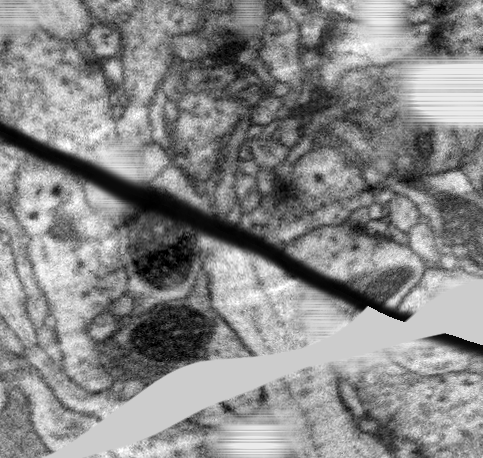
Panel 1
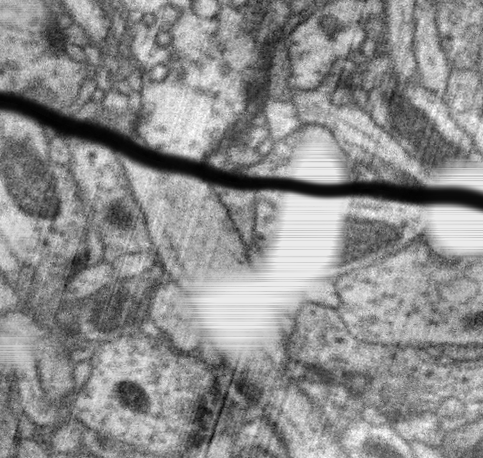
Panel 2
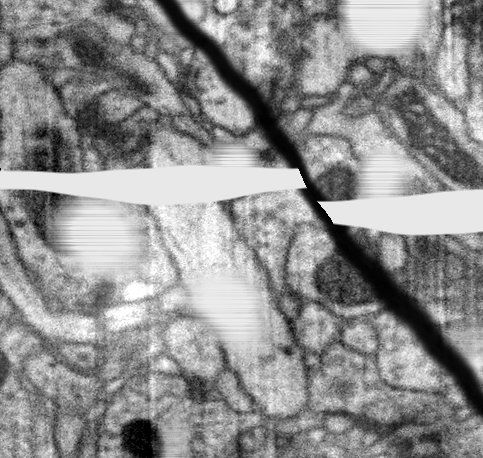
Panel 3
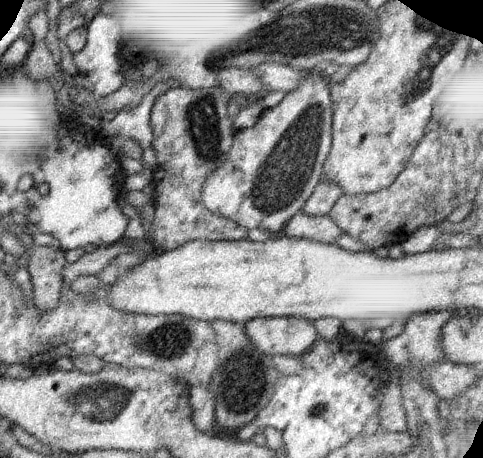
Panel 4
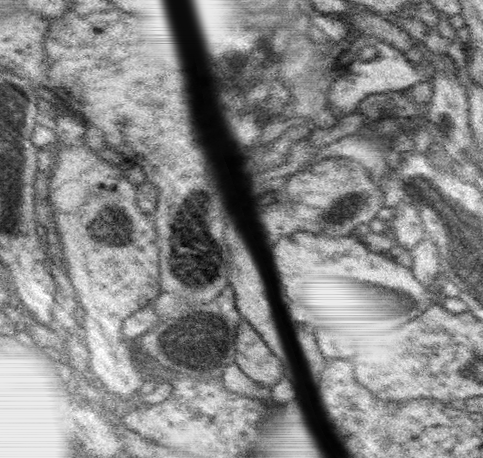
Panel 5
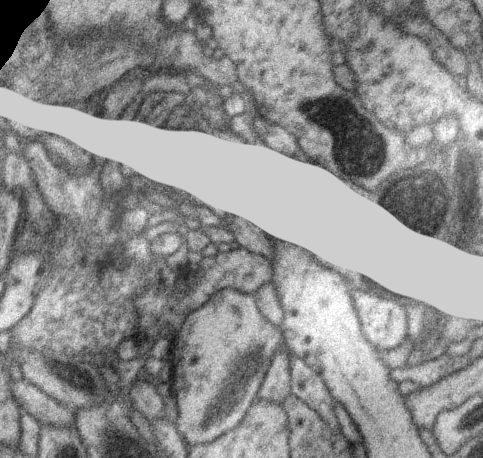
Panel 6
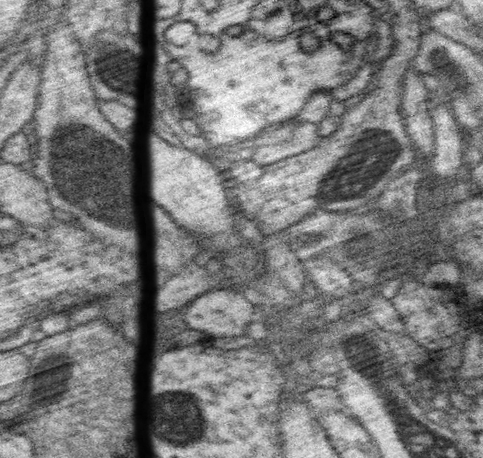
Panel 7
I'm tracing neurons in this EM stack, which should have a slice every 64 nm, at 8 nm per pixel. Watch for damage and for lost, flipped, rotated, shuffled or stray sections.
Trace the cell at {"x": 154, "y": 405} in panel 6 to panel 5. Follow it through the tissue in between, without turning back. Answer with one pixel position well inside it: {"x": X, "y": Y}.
{"x": 408, "y": 230}

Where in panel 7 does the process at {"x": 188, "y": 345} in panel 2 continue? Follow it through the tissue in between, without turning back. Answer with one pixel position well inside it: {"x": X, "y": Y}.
{"x": 221, "y": 314}

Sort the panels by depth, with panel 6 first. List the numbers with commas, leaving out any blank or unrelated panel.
6, 1, 5, 4, 2, 3, 7

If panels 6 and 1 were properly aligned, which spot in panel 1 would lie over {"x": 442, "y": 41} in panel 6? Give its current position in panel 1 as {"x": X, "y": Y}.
{"x": 23, "y": 279}

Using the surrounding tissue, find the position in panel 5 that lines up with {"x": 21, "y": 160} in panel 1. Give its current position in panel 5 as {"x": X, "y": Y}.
{"x": 64, "y": 160}

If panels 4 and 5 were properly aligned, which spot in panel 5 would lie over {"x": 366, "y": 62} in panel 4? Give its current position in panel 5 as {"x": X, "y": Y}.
{"x": 482, "y": 322}

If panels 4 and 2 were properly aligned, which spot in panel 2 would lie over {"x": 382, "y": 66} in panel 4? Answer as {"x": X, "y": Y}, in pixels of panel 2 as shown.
{"x": 460, "y": 276}

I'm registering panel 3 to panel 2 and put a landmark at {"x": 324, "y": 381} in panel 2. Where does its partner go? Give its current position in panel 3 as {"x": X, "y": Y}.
{"x": 348, "y": 430}

